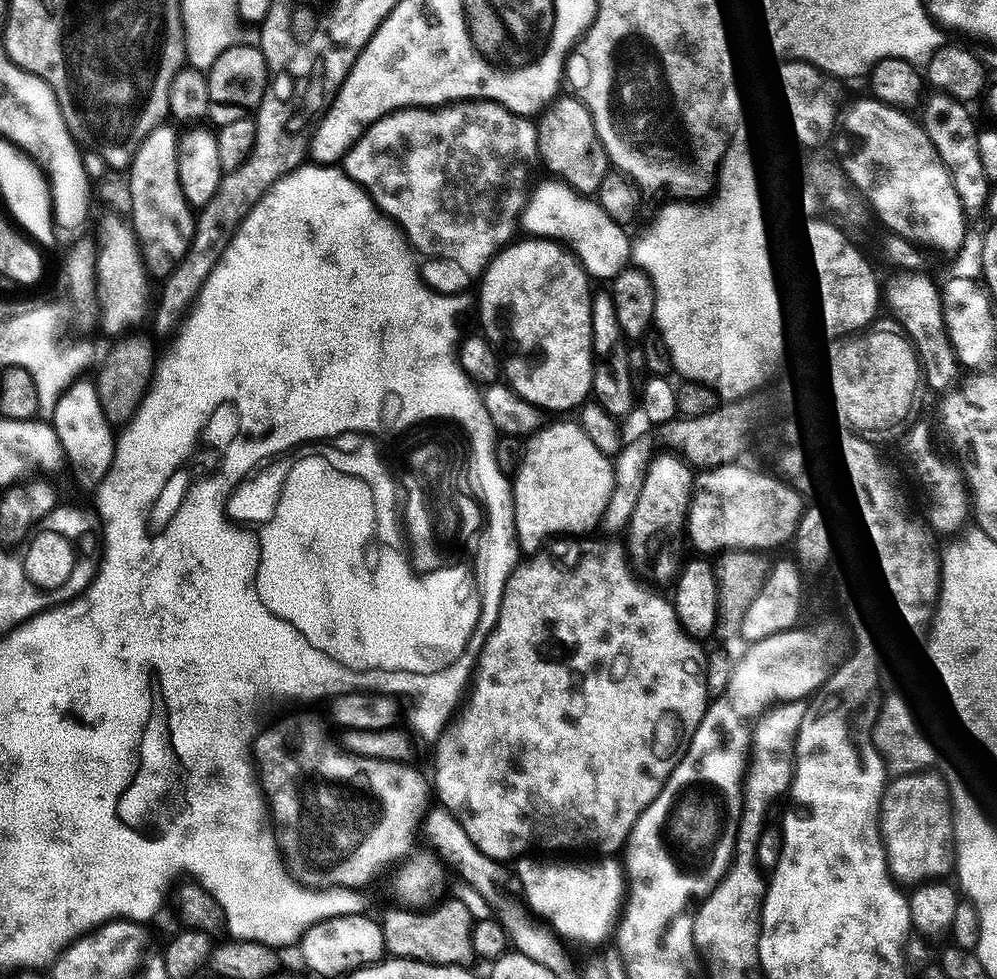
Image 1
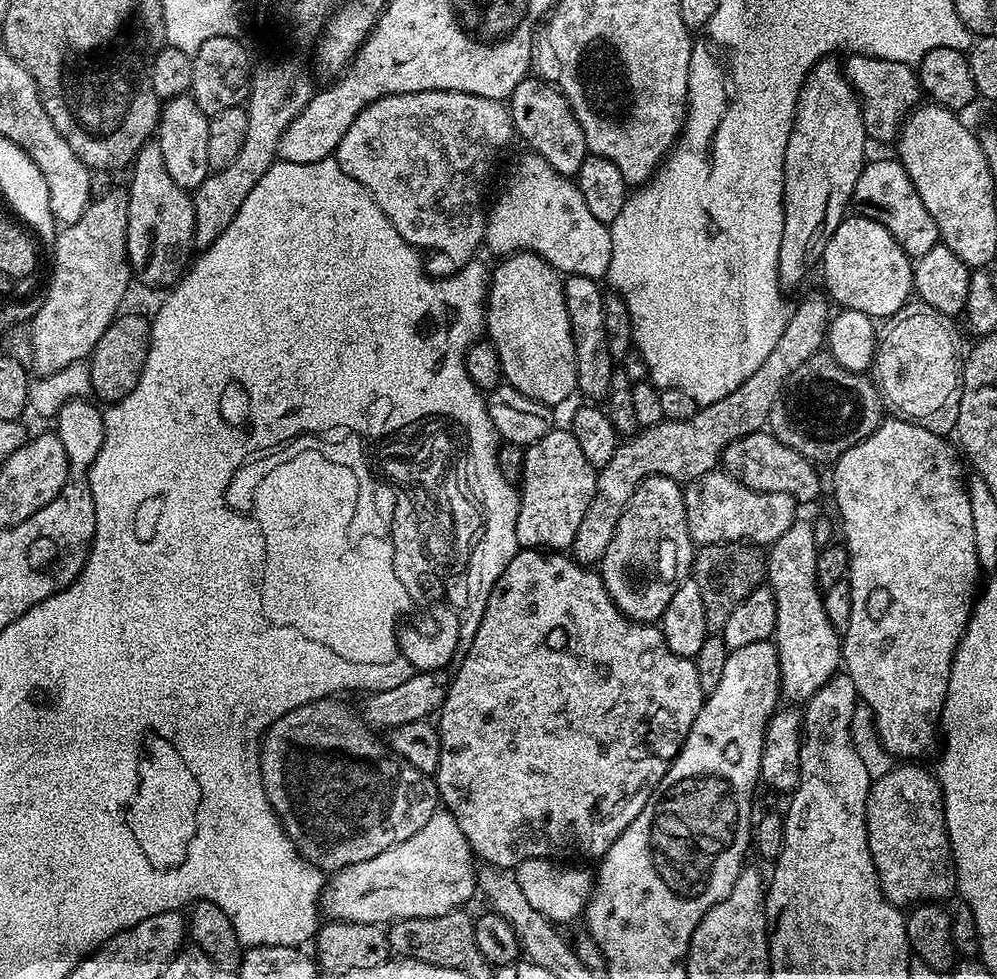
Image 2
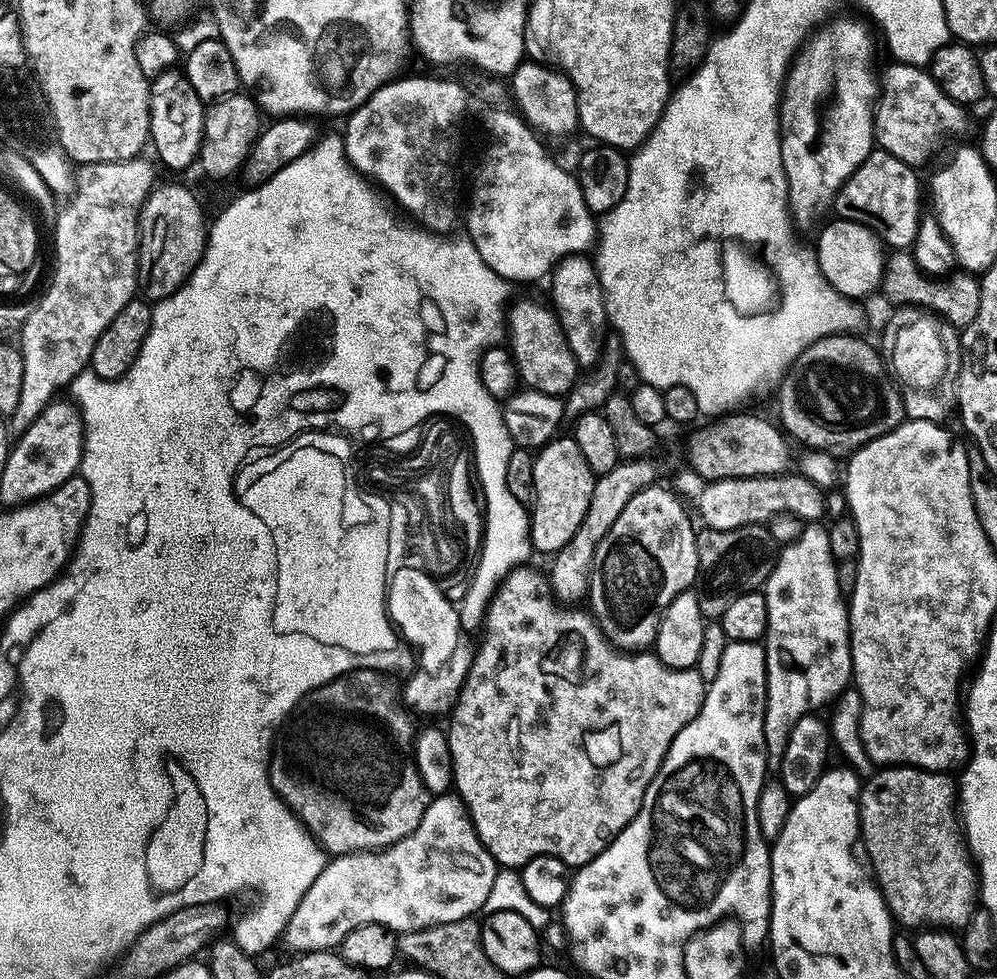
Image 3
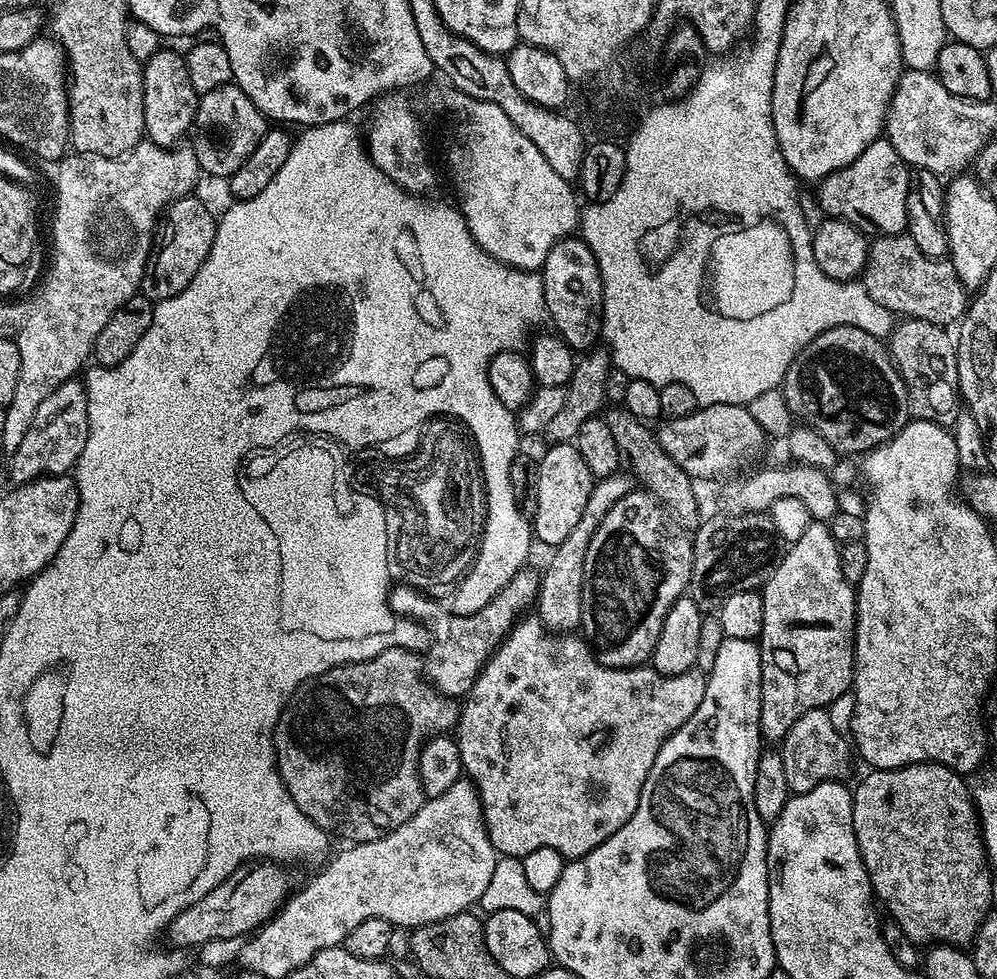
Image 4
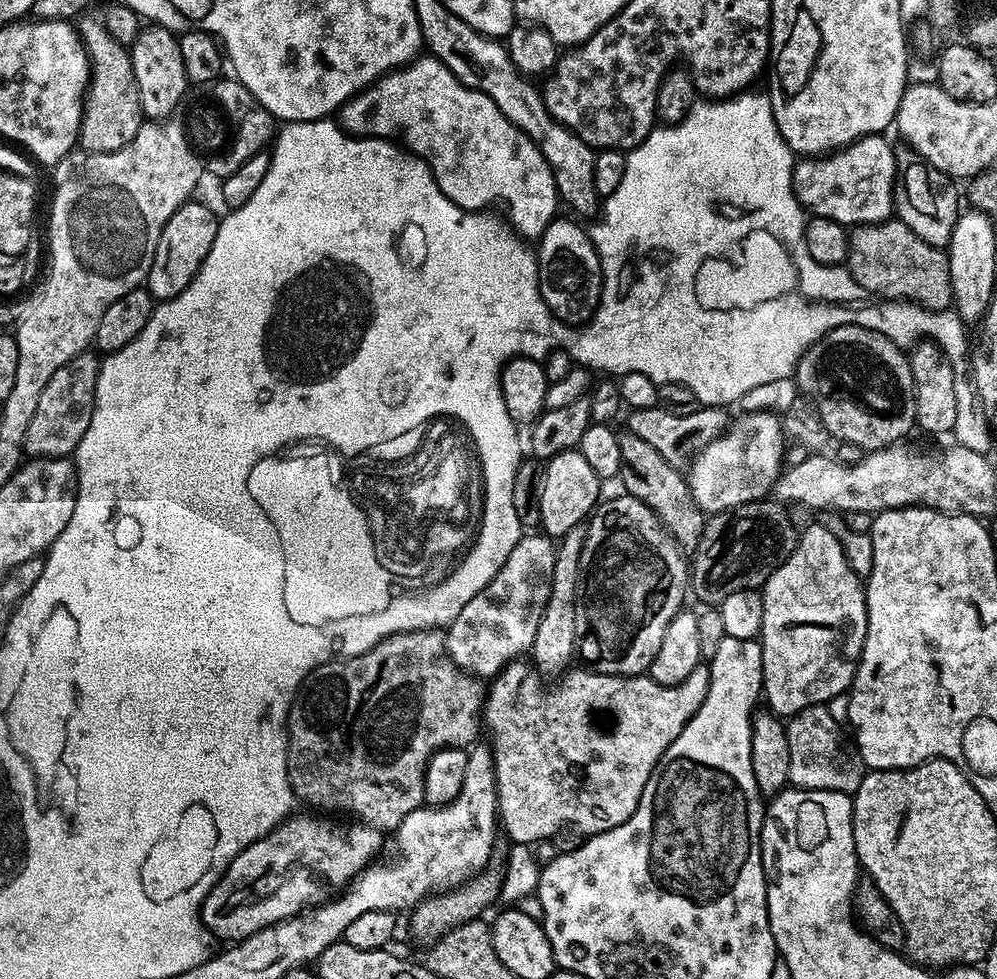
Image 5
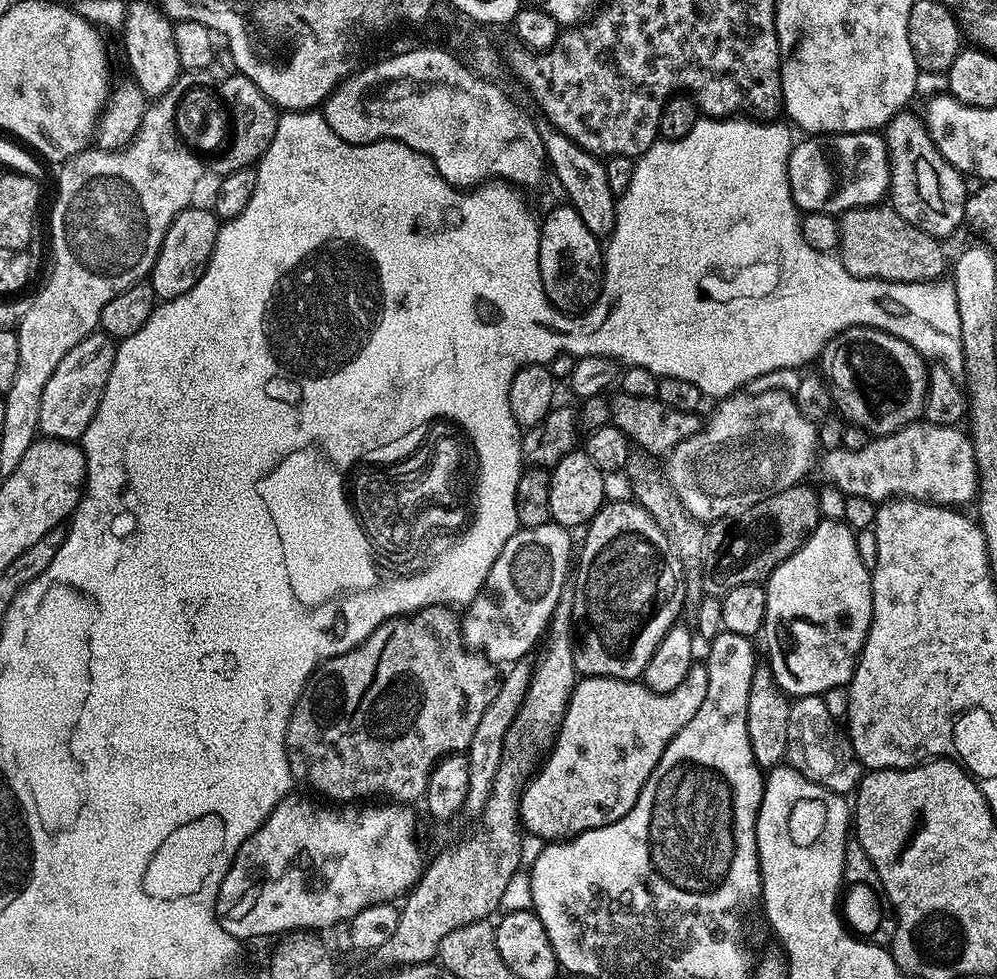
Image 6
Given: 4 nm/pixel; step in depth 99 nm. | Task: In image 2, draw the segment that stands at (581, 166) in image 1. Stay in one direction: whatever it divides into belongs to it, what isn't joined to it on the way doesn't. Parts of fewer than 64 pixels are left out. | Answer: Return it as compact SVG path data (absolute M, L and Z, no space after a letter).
M526 78L518 82L510 97L512 127L515 135L528 143L527 147L538 153L558 174L572 178L589 156L588 143L569 97L555 83Z

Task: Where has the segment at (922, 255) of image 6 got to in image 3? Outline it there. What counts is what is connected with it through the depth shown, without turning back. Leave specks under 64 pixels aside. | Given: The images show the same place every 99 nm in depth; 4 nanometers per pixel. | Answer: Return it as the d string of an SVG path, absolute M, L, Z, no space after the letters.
M896 250L887 257L883 292L886 299L893 300L896 304L917 304L917 309L943 317L957 330L970 326L970 322L978 318L980 280L975 275L960 270L947 278L929 278L921 272L911 251L908 250Z

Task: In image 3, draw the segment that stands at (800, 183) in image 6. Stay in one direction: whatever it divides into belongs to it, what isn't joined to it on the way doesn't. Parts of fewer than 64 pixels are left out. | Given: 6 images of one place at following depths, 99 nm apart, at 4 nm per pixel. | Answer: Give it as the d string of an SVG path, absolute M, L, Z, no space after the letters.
M874 148L840 188L836 195L835 213L841 219L867 225L891 249L909 249L917 238L922 219L920 184L915 172L913 165L902 162L884 149Z

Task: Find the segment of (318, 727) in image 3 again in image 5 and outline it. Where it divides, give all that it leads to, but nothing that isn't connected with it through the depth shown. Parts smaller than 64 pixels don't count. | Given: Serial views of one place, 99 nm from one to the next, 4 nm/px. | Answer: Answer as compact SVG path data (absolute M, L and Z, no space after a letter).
M439 627L435 628L416 628L412 632L396 632L392 636L388 636L384 640L379 640L370 650L366 650L357 656L349 656L347 658L337 658L331 660L329 664L320 664L311 672L311 674L300 685L299 692L296 693L296 699L292 702L292 708L288 711L288 781L292 787L293 797L297 801L305 800L309 804L309 809L320 810L316 808L325 808L328 812L353 812L353 817L359 818L363 823L370 825L372 828L381 830L395 830L399 828L400 824L406 818L406 814L410 814L414 809L421 807L424 804L424 775L426 774L426 766L428 759L433 756L438 750L443 748L463 748L467 749L469 745L477 739L475 738L479 732L482 732L482 709L486 699L486 684L483 679L477 678L462 669L452 661L451 656L448 655L448 642L445 633Z

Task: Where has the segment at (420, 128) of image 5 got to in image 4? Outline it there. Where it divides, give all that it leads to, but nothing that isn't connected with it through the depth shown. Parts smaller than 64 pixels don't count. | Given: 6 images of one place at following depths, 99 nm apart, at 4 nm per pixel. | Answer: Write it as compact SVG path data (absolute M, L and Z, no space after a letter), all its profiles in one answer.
M451 86L445 89L440 96L440 104L452 123L448 168L452 171L452 184L460 199L460 213L468 224L470 234L483 252L501 260L510 268L521 268L524 272L543 269L549 250L558 241L569 239L575 233L572 231L580 220L580 208L576 205L577 193L573 185L554 174L554 170L550 170L550 162L542 158L542 150L538 150L538 146L534 146L534 142L530 142L530 138L526 138L526 134L522 134L522 130L518 130L518 126L514 126L510 118L506 118L502 106L470 98Z

